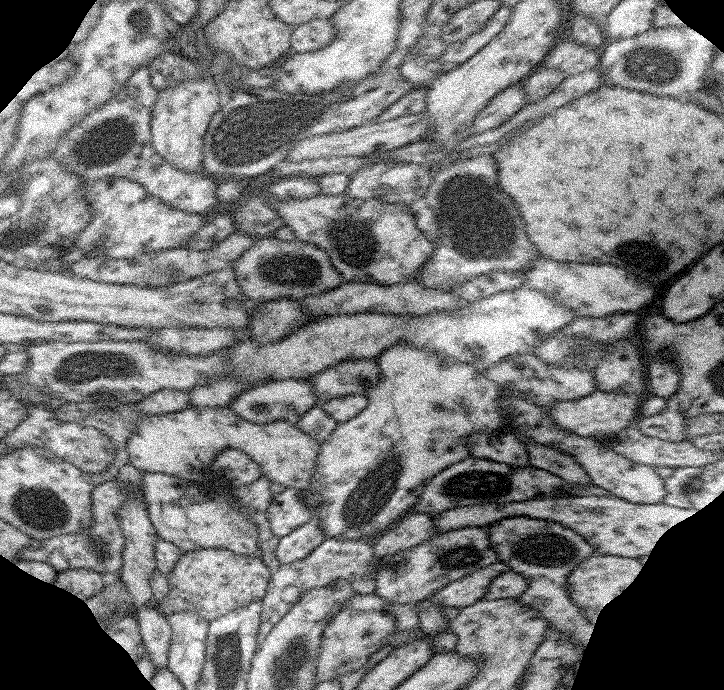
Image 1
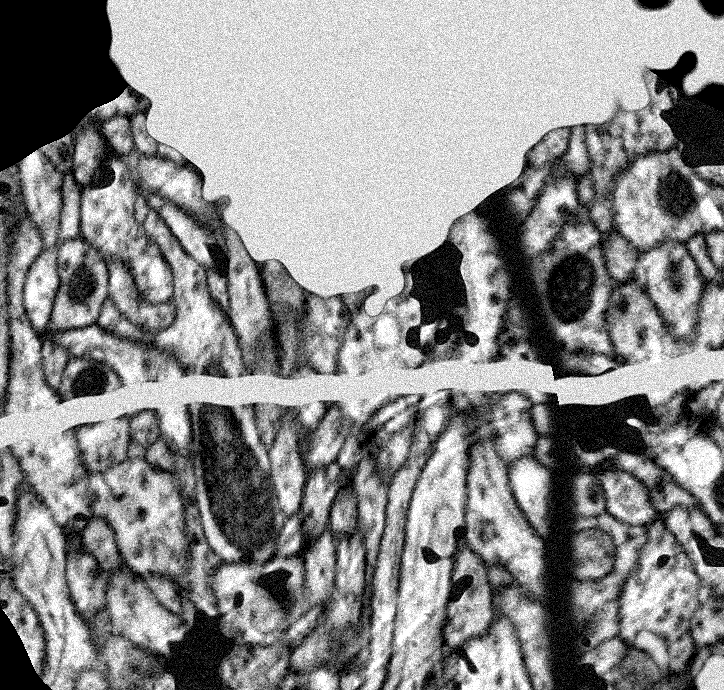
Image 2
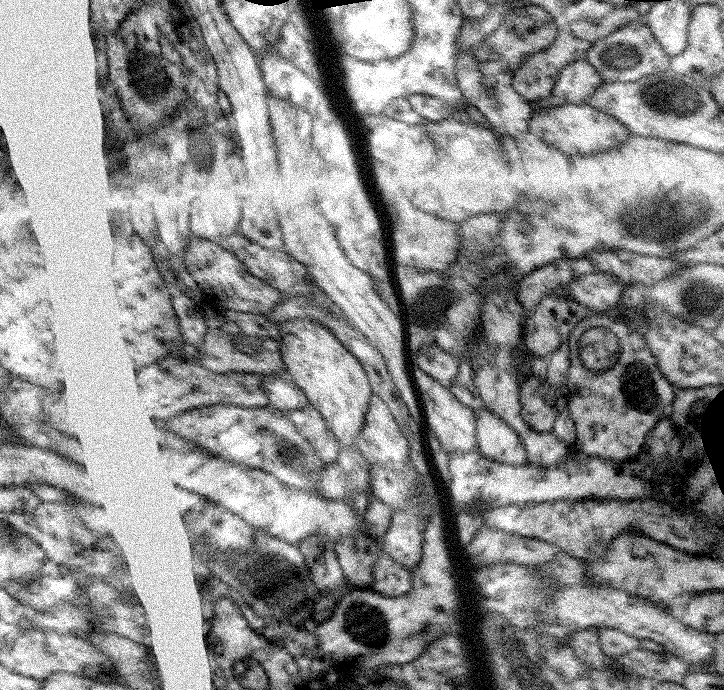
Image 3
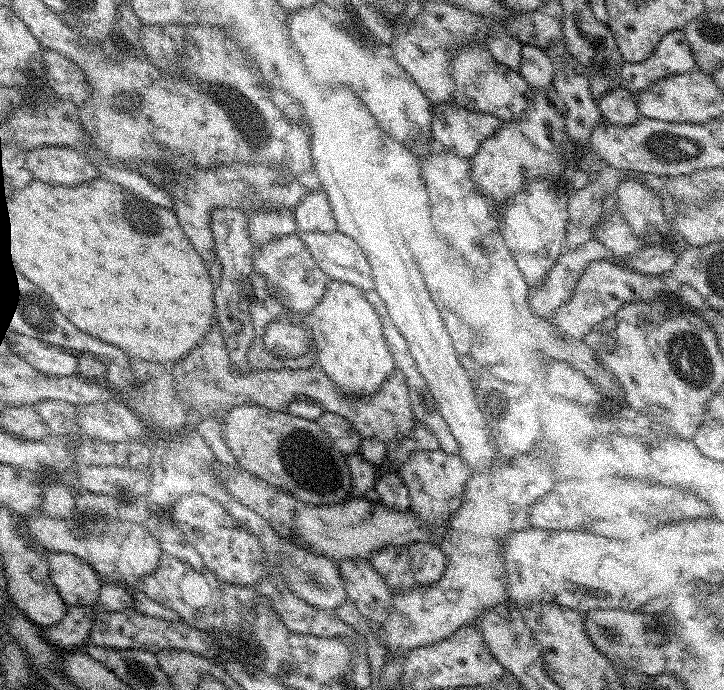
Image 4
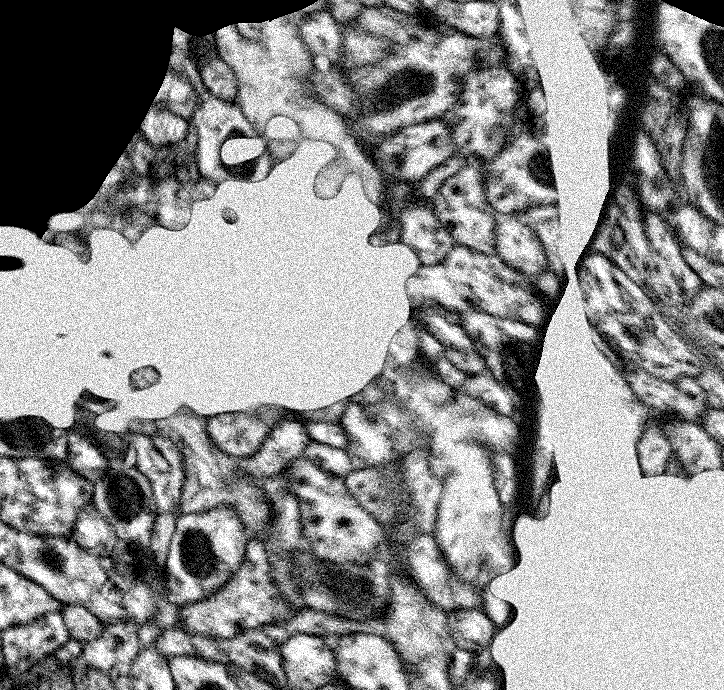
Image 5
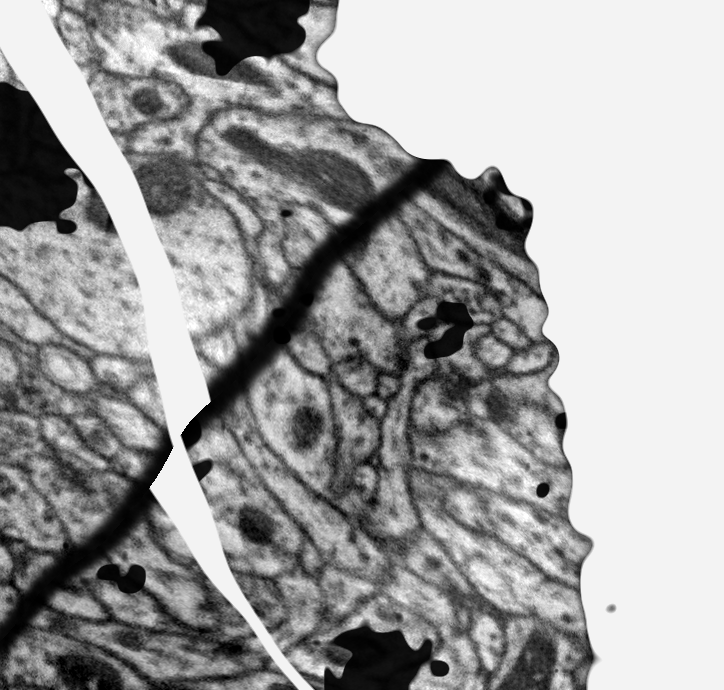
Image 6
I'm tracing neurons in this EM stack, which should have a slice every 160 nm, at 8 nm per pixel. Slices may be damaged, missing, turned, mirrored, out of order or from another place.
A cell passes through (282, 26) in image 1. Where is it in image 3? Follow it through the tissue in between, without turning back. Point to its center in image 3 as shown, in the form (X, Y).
(237, 663)

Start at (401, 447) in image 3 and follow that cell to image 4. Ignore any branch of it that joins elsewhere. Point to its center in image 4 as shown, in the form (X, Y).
(206, 380)

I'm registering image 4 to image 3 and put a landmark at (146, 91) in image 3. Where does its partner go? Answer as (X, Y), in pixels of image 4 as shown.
(194, 95)

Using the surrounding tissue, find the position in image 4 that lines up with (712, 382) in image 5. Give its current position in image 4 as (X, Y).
(150, 481)

